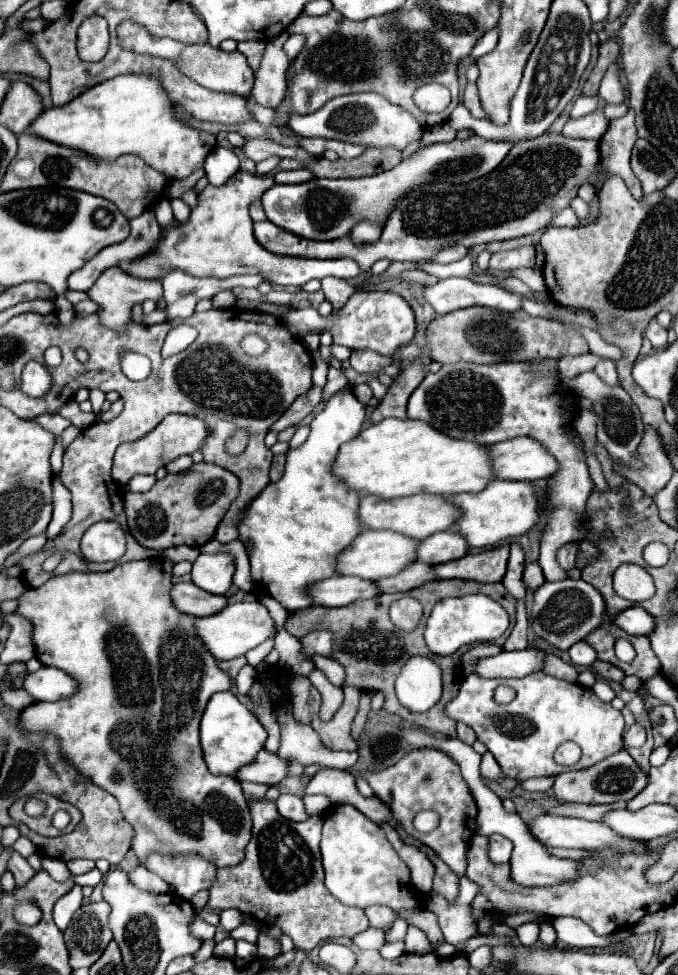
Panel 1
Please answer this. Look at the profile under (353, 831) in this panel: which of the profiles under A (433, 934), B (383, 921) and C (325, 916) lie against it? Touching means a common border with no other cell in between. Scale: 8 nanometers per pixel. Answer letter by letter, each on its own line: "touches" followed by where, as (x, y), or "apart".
A: touches (416, 911)
B: touches (385, 906)
C: touches (324, 872)

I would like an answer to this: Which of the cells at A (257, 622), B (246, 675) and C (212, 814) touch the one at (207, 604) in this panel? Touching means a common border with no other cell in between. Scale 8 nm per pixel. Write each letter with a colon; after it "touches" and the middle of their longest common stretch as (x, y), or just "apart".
A: touches (213, 614)
B: apart
C: touches (177, 607)

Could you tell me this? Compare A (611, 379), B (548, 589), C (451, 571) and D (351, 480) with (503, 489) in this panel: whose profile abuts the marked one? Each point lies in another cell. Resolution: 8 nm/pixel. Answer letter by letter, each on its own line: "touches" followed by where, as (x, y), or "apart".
A: apart
B: apart
C: touches (495, 547)
D: touches (472, 491)

